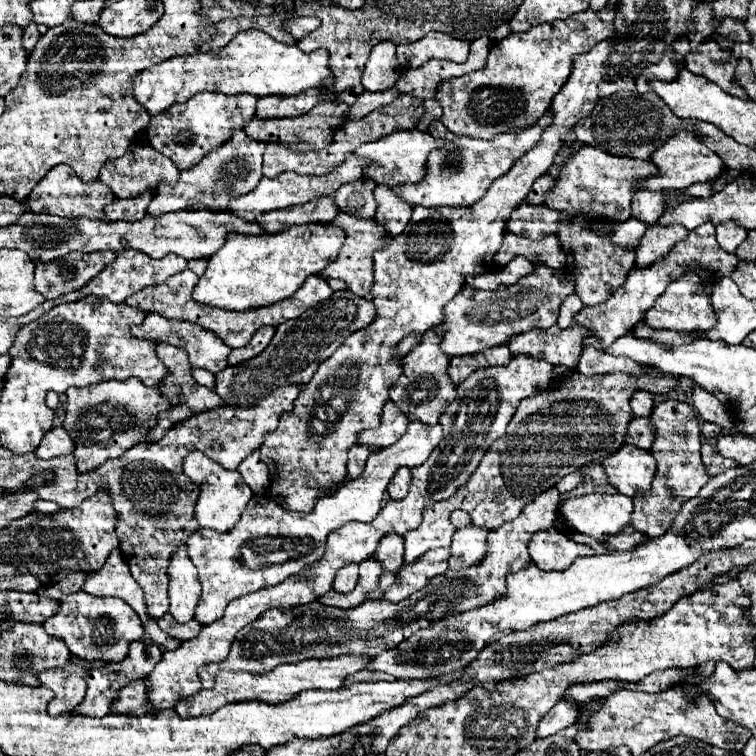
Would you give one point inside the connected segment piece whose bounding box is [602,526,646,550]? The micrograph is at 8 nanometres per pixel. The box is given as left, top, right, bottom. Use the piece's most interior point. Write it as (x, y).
(624, 541)

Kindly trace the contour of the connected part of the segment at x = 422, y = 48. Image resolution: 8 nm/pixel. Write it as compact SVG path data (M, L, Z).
M430 32L422 40L398 46L398 60L404 68L418 68L432 58L464 62L468 58L470 44L466 40L454 40L454 36Z

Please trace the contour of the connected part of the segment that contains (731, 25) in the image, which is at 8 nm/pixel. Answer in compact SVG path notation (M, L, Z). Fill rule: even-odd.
M722 18L722 26L716 30L716 40L722 50L732 48L736 42L748 42L750 36L744 28L744 22L734 20L734 18Z

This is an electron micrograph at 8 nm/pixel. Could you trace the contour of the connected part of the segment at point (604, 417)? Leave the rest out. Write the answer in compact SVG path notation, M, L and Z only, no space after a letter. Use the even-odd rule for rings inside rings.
M656 368L654 372L638 378L620 372L586 376L574 370L570 372L570 376L566 376L566 384L562 384L562 388L554 388L554 392L538 392L524 398L506 428L508 436L496 440L488 448L488 452L482 456L482 464L474 470L470 480L462 488L458 488L452 498L426 508L422 524L416 530L406 532L404 566L416 562L424 552L432 548L450 546L454 528L448 522L448 516L452 510L460 508L470 514L474 526L486 526L488 530L494 530L500 524L514 520L526 504L530 504L544 490L552 488L572 470L596 460L598 456L610 456L620 450L624 446L626 426L632 418L628 406L630 396L638 388L650 390L654 394L670 392L678 386L676 380L678 376L662 374Z

